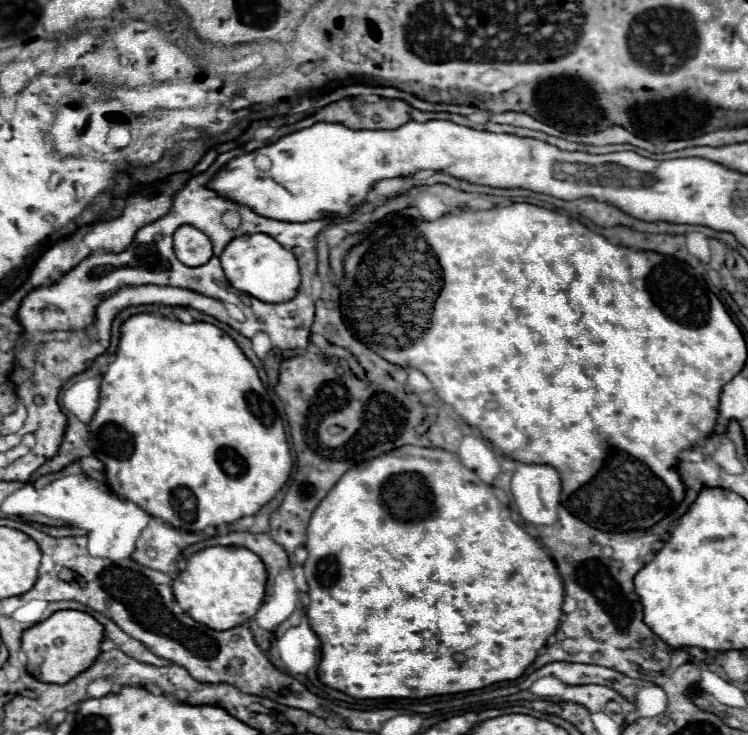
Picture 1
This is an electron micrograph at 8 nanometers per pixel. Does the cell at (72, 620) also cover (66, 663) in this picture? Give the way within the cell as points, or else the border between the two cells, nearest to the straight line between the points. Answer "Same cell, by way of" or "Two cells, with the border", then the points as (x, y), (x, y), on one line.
Same cell, by way of (70, 646)

